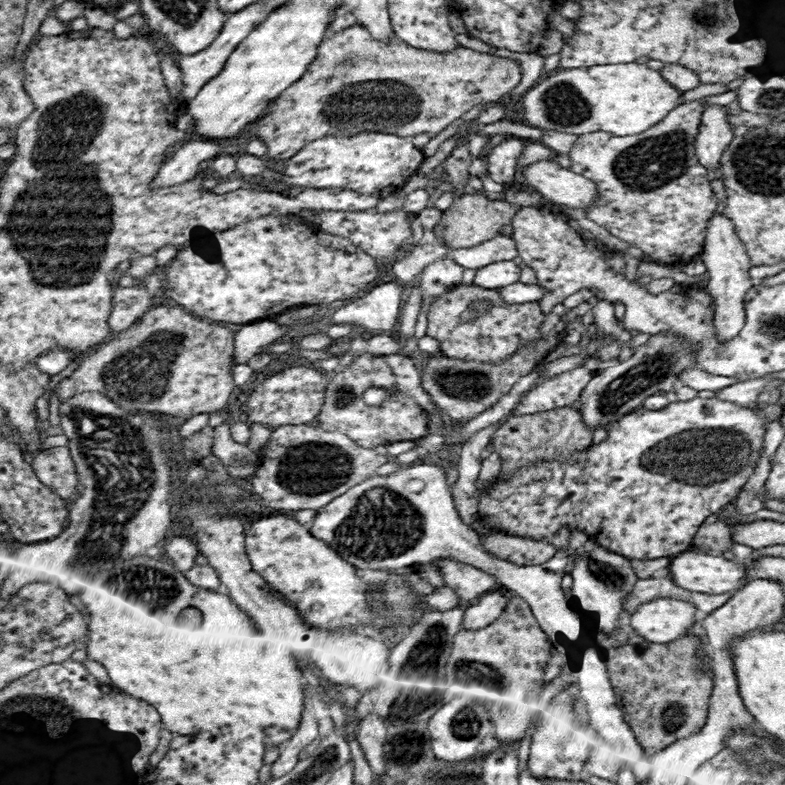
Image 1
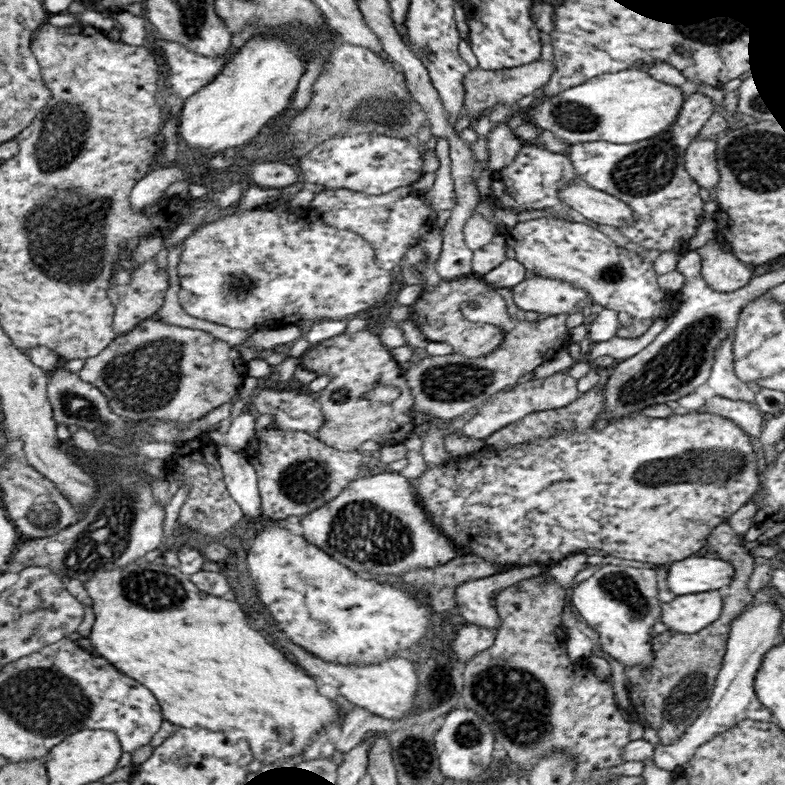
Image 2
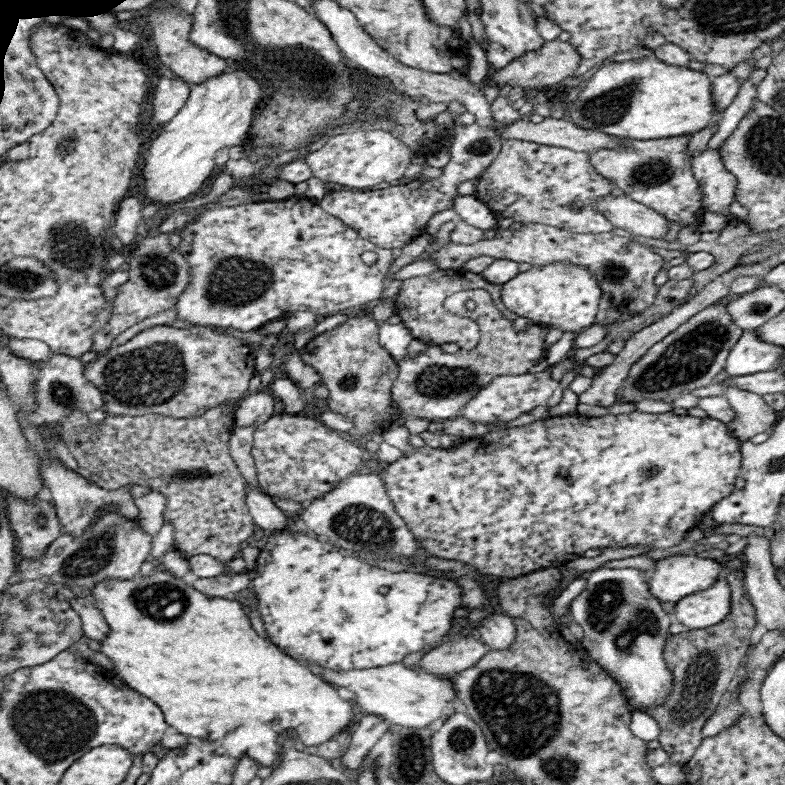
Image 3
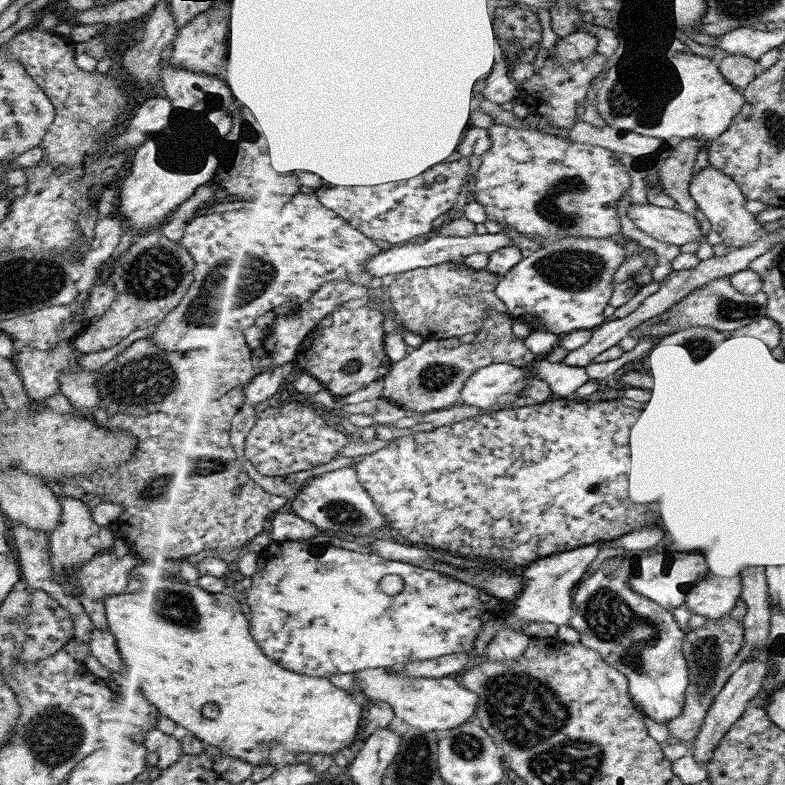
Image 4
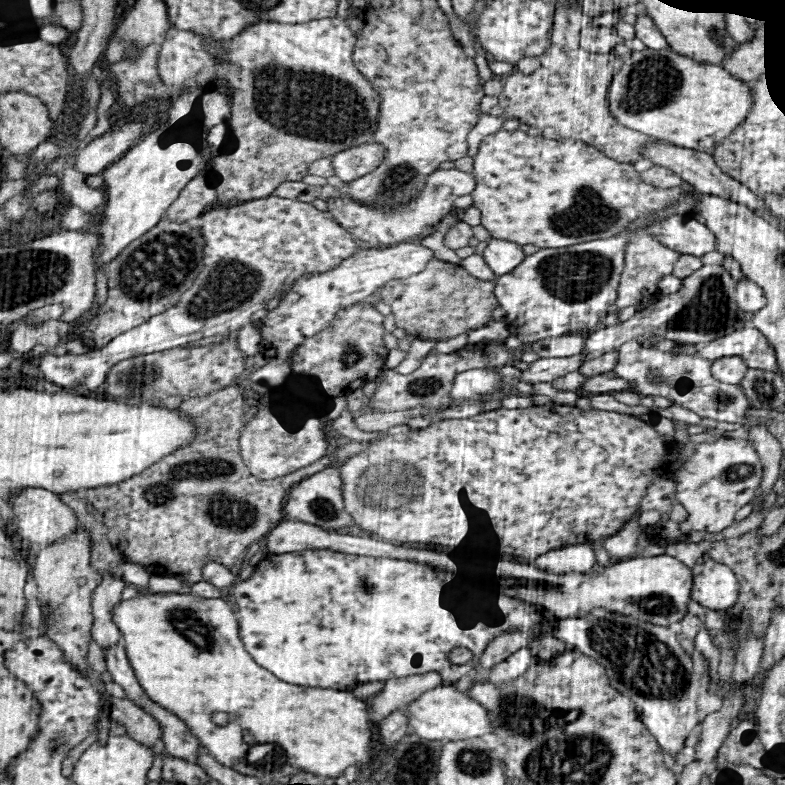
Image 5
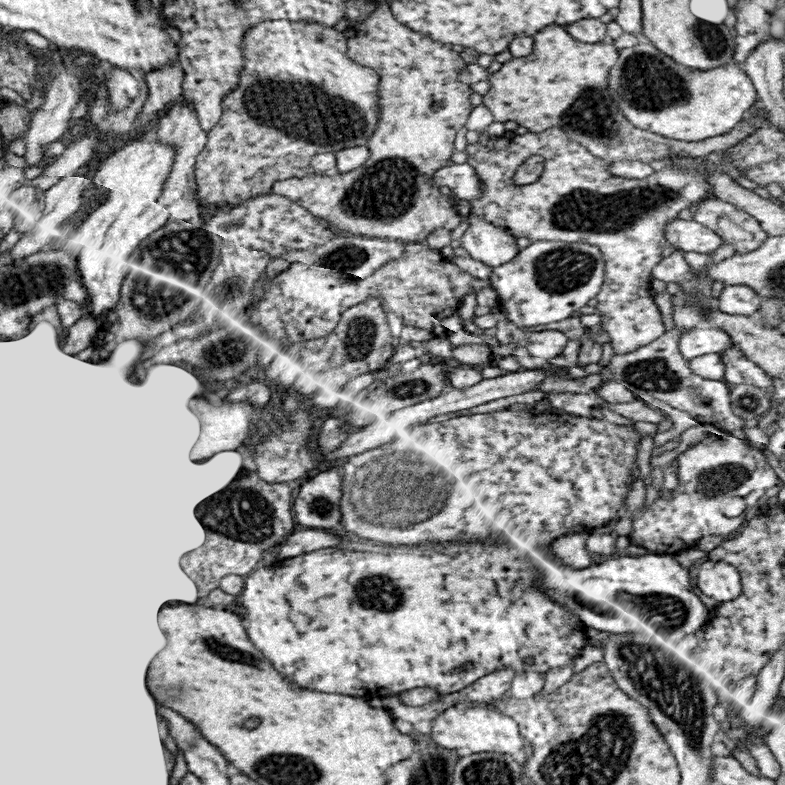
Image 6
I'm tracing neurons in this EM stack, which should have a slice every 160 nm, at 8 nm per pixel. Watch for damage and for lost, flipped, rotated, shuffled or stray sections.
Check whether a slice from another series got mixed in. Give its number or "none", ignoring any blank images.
none

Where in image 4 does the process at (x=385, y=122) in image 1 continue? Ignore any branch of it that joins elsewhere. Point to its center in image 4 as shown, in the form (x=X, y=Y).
(x=577, y=45)

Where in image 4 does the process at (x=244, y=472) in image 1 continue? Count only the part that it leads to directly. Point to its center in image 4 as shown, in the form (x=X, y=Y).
(x=284, y=525)

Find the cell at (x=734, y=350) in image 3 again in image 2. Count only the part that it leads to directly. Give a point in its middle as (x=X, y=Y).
(x=763, y=342)

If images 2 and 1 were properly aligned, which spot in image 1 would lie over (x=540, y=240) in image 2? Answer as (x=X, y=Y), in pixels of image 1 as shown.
(x=536, y=236)

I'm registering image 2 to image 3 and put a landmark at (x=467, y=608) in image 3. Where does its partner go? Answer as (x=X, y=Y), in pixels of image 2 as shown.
(x=469, y=610)

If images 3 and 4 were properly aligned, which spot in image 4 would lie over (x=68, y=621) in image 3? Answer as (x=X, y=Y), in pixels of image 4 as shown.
(x=67, y=626)

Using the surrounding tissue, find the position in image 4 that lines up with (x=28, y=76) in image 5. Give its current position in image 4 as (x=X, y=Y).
(x=27, y=81)

